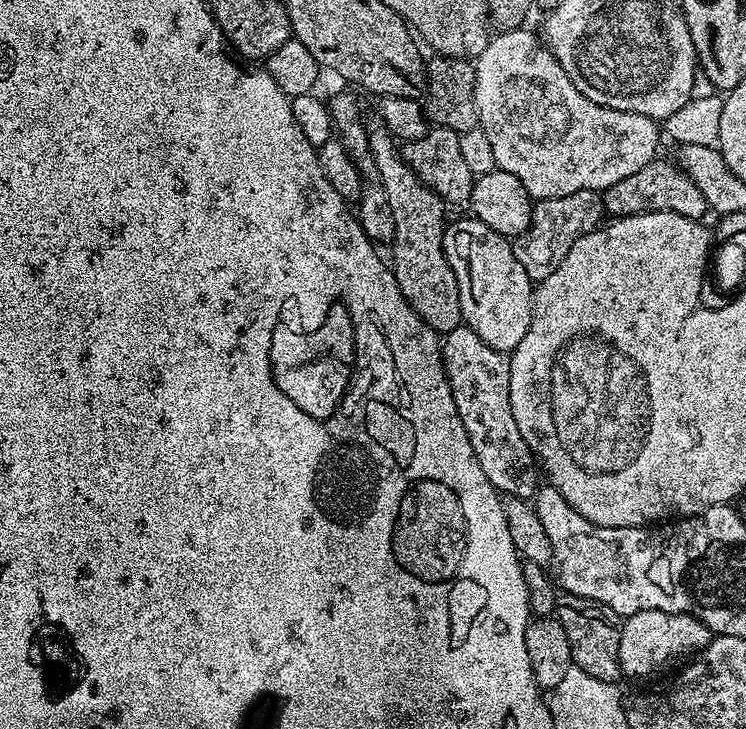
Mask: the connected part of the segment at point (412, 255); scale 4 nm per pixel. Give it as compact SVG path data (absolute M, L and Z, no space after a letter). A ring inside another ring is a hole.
M384 126L368 132L368 151L378 166L378 174L386 194L390 198L390 211L394 213L394 238L390 245L390 267L396 276L398 290L408 305L434 329L437 334L454 330L460 319L458 278L444 257L445 201L437 192L432 192L414 174L407 164L392 133Z

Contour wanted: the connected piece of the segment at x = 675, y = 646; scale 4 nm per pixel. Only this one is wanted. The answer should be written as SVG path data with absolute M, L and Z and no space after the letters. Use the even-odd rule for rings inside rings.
M646 610L623 621L620 629L620 671L627 676L652 676L675 660L687 661L712 641L712 631L698 618L685 612Z

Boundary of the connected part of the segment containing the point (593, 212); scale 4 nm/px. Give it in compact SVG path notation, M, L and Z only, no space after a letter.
M578 190L578 194L535 201L531 226L523 234L515 237L512 245L522 270L526 270L533 282L550 278L550 274L554 274L554 270L562 266L562 258L570 254L570 246L574 246L576 239L601 227L605 216L603 195L594 190Z

